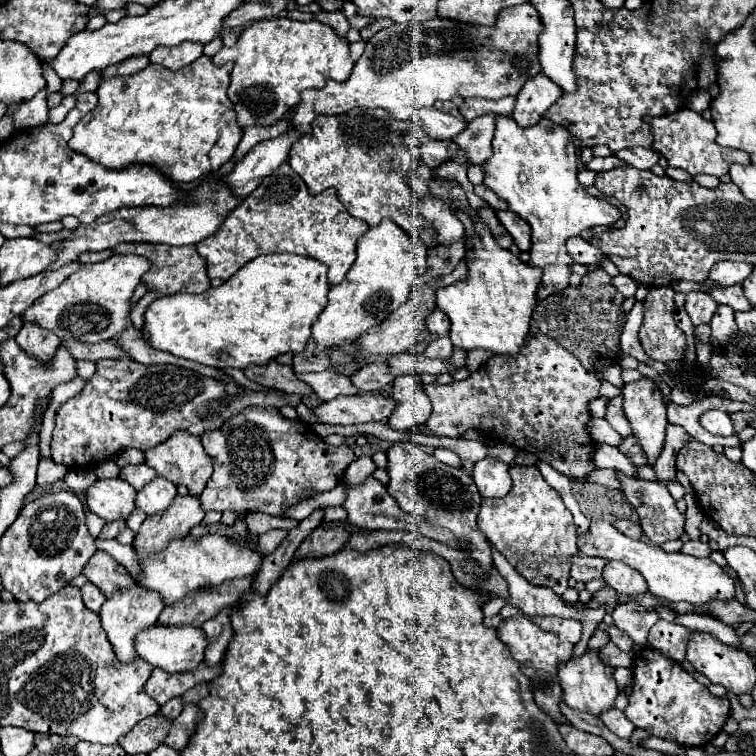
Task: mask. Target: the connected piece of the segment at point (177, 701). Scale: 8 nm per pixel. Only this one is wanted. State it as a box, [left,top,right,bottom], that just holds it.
[161,697,183,719]

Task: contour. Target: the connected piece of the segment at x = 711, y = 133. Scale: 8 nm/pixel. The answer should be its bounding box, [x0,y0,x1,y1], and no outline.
[651,107,749,177]

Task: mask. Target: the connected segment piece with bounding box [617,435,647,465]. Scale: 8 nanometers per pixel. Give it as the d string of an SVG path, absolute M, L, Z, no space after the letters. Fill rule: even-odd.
M631 435L625 437L625 439L617 445L617 449L619 449L623 455L627 455L629 461L633 461L633 465L645 465L645 463L647 463L641 447L635 443L635 439L633 439Z

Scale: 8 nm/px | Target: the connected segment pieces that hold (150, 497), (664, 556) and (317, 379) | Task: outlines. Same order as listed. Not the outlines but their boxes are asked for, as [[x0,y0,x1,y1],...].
[[137,477,177,517],[577,519,735,603],[297,369,359,401]]

